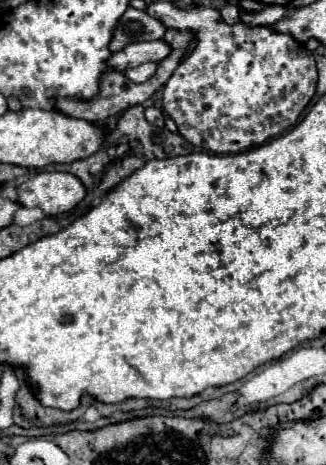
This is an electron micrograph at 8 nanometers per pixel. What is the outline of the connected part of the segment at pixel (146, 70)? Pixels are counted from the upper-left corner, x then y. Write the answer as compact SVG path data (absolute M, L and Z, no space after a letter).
M146 62L146 64L140 64L132 70L126 70L126 76L132 80L132 82L146 82L156 70L156 64L154 62Z

